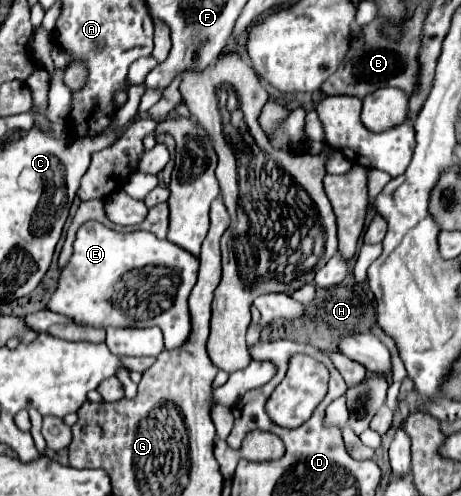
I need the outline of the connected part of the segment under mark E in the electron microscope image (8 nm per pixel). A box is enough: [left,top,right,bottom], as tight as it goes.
[46,222,198,350]

